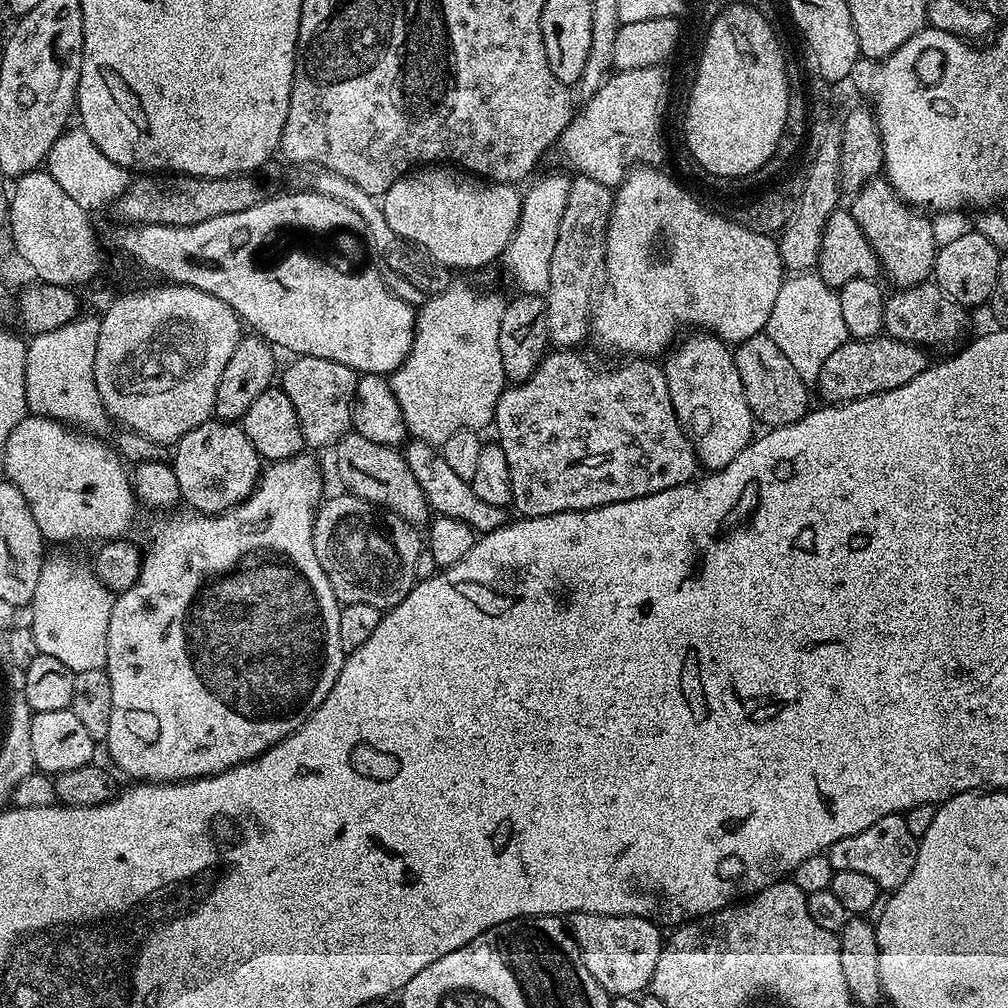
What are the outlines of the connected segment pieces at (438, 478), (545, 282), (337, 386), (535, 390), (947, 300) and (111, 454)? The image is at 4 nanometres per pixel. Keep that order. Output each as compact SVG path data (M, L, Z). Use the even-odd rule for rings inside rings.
M413 439L411 443L409 448L403 449L404 461L414 472L414 478L418 480L418 486L426 494L429 509L433 513L458 518L458 522L466 522L466 526L470 526L478 534L493 532L503 524L509 523L509 509L502 506L490 506L490 502L482 502L482 498L474 494L471 483L458 478L458 474L454 474L454 470L446 466L443 455L438 454L435 447L429 446L425 440Z
M556 172L553 176L544 176L532 189L523 193L520 202L520 217L516 223L516 229L512 235L512 241L508 243L506 261L508 268L512 271L512 276L516 279L516 284L521 293L538 296L547 293L550 286L550 258L554 255L554 242L558 242L558 225L562 222L562 210L566 210L566 200L570 198L570 186L573 177L563 176Z
M297 355L293 360L296 361L285 372L283 369L282 387L286 398L294 405L294 414L298 414L298 426L302 426L305 445L309 449L335 445L353 427L352 404L358 374L350 366L330 358Z
M552 350L545 355L536 367L536 373L529 380L521 380L505 387L504 393L496 403L494 428L500 431L498 442L502 446L502 454L506 454L506 463L510 465L510 486L512 487L513 509L517 508L524 518L533 516L549 516L559 512L585 512L591 508L601 508L614 502L642 498L650 494L658 494L662 490L670 490L679 484L686 484L698 472L696 452L688 440L684 428L674 414L674 406L670 402L670 390L664 377L663 367L648 358L632 358L629 364L620 364L617 368L595 368L588 360L583 360L576 350Z
M925 282L893 293L893 296L889 295L884 303L883 331L895 340L931 348L930 346L944 346L965 332L967 309L954 298L950 298L950 294L943 292L939 284Z
M29 414L24 419L18 422L18 426L14 426L14 430L10 430L10 434L6 438L6 442L2 446L4 452L4 472L6 475L7 483L16 484L18 490L22 492L26 498L26 502L30 506L30 514L34 514L34 522L38 522L38 530L44 535L45 541L52 542L52 540L96 540L100 542L107 542L123 537L124 532L132 524L132 515L135 514L136 508L138 509L138 501L133 492L133 485L126 471L124 473L125 465L122 463L119 456L111 447L108 448L92 434L85 434L80 430L73 430L69 425L61 424L58 420L52 420L48 416L37 416Z

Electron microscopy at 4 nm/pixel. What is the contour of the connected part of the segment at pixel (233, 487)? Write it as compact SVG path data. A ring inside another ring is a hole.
M211 419L190 430L174 445L174 469L183 503L200 514L219 514L243 504L260 481L262 457L254 450L243 427Z

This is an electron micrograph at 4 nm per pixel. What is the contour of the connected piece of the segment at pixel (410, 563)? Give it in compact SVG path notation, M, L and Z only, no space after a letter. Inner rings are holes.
M329 495L316 510L312 521L312 541L318 562L326 578L330 578L330 586L341 605L370 602L370 606L378 606L381 610L398 606L398 602L402 602L402 598L410 594L412 585L418 580L414 574L414 561L422 549L421 533L419 536L416 533L419 531L413 525L407 524L393 512L381 510L360 496L343 495Z

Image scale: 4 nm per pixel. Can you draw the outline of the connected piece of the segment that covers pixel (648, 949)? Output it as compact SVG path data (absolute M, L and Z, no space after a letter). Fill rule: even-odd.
M569 912L568 931L578 942L586 970L594 974L594 982L606 990L609 997L636 996L652 983L654 966L658 966L662 947L661 929L641 916L611 916L593 912Z

